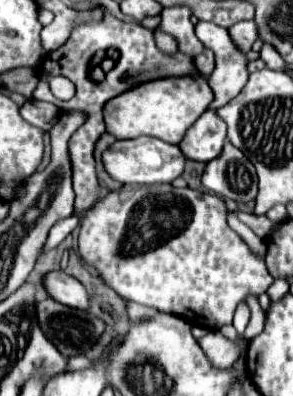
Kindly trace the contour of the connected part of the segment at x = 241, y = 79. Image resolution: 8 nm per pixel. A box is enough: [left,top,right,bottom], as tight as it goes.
[196,21,250,109]

